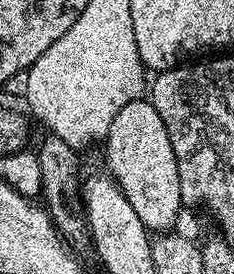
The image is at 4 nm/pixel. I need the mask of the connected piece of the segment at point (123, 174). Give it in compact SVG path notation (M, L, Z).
M138 100L131 102L121 108L121 112L113 119L108 134L105 137L107 144L107 166L115 183L121 188L125 200L129 200L133 212L137 212L137 217L141 219L141 224L145 224L148 232L167 232L179 218L179 210L184 209L183 197L181 196L181 180L177 176L177 156L173 156L173 144L169 144L169 132L165 132L165 124L161 116L157 113L157 108L153 108L150 100Z

